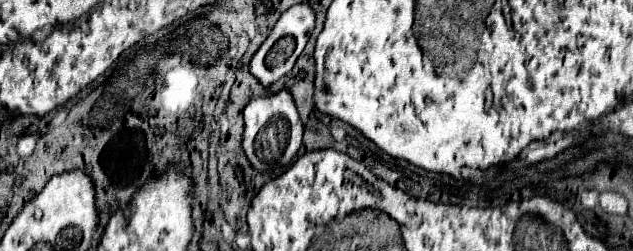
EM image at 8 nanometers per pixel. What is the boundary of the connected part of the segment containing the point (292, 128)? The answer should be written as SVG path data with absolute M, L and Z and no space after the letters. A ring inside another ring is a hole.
M281 89L275 95L261 95L247 103L245 107L245 133L243 133L243 151L247 153L255 171L271 171L275 161L277 167L285 169L297 155L303 139L303 123L299 119L297 105L291 91Z

